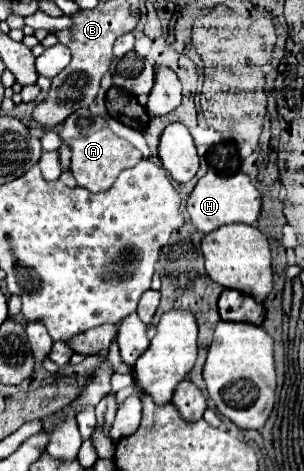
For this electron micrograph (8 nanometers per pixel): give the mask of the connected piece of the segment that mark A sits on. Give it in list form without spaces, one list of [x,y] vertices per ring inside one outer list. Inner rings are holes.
[[[82,108],[80,112],[74,112],[72,116],[68,116],[60,138],[66,140],[68,146],[72,148],[70,170],[74,174],[78,186],[82,186],[90,192],[102,192],[102,190],[110,188],[112,182],[116,180],[116,176],[124,168],[132,168],[142,160],[142,152],[136,146],[132,146],[128,140],[116,136],[110,130],[108,122],[102,116],[92,114],[88,108]]]

